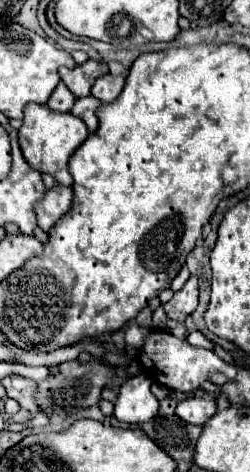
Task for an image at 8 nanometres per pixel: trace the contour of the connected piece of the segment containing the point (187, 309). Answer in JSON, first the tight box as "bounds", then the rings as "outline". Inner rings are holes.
{"bounds":[162,276,198,322],"outline":[[[190,276],[184,288],[174,292],[172,300],[166,302],[162,308],[170,320],[184,322],[194,312],[196,306],[198,306],[198,278]]]}

